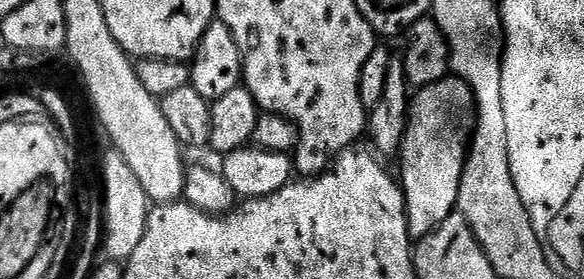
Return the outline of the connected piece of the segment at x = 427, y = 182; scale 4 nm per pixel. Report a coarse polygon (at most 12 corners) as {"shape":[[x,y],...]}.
{"shape":[[470,84],[413,94],[402,140],[411,238],[458,207],[478,122]]}

